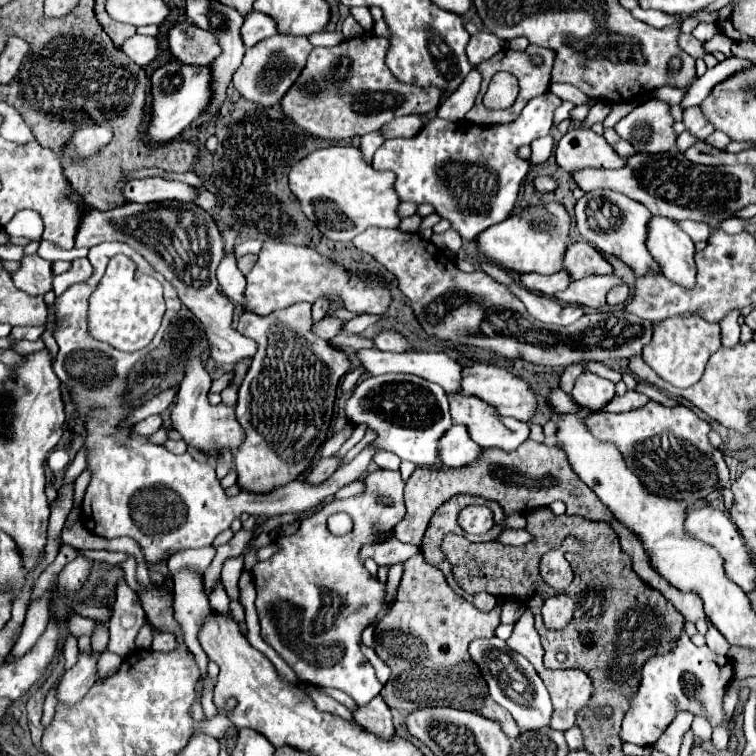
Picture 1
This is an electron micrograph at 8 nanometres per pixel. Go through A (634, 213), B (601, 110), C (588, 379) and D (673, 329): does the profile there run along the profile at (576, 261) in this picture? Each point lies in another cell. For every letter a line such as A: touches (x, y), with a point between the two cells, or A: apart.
A: touches (593, 246)
B: apart
C: apart
D: apart

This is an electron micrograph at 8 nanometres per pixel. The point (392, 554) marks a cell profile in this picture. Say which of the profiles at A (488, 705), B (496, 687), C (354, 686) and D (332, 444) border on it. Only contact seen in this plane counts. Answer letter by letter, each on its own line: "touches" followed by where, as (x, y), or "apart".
A: touches (411, 556)
B: apart
C: touches (361, 548)
D: apart

